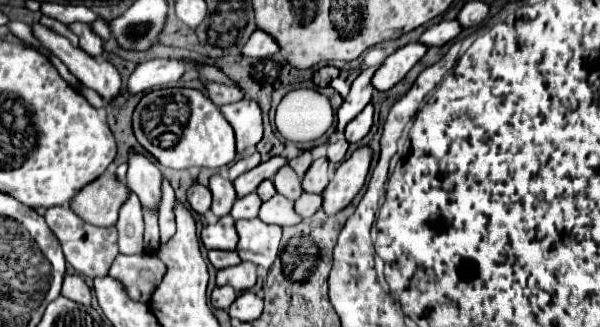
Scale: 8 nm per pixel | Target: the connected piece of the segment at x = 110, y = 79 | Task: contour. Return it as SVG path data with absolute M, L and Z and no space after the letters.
M41 23L33 25L33 35L53 55L57 55L85 87L95 89L107 103L111 103L121 93L121 87L123 87L121 75L103 57L101 59L91 59L91 55L87 55L83 49L73 47L61 35L55 35L53 31L47 31Z

